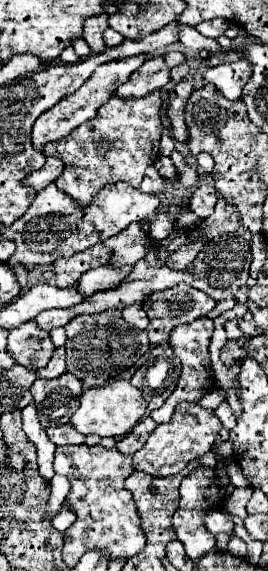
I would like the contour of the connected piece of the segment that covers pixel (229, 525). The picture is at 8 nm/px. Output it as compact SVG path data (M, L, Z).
M210 511L206 517L204 517L204 527L218 535L218 533L232 533L234 531L234 523L230 519L230 515L226 511Z

